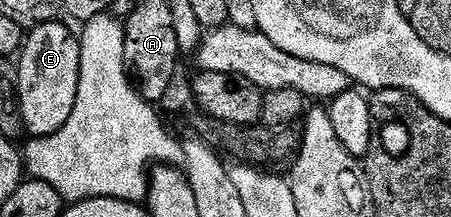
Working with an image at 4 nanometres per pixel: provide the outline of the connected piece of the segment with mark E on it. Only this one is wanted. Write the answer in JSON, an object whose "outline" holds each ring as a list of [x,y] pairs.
{"outline":[[[61,20],[45,22],[41,26],[32,27],[31,33],[23,43],[17,67],[17,91],[21,101],[21,115],[25,121],[25,129],[33,138],[45,138],[49,134],[59,132],[63,124],[71,116],[75,108],[75,96],[79,92],[79,56],[81,55],[80,41],[72,34]]]}

